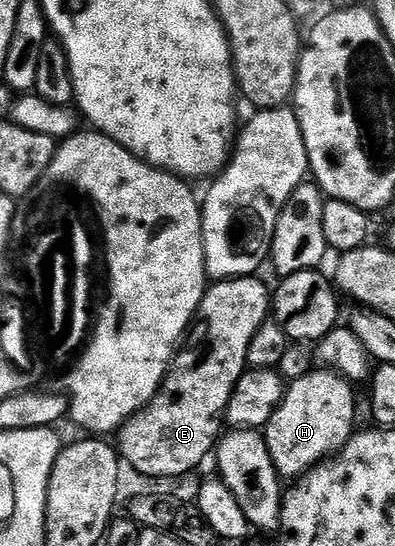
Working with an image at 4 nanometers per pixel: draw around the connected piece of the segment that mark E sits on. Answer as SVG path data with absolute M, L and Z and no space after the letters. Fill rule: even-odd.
M239 276L213 283L204 293L199 315L202 320L204 316L204 333L189 348L181 347L177 351L152 401L118 429L118 452L123 463L144 476L184 476L194 471L207 456L209 459L210 453L217 447L222 432L220 420L222 424L234 386L249 367L250 342L265 320L269 319L270 288L256 276Z

